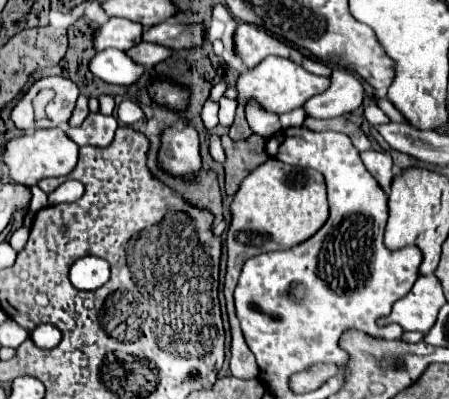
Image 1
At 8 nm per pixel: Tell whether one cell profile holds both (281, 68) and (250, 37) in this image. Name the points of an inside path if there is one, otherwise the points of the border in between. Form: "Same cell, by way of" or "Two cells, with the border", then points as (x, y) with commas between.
Two cells, with the border (245, 69), (253, 69), (262, 61), (265, 61), (266, 57), (278, 56), (289, 59), (296, 63), (296, 65), (301, 65), (306, 71), (320, 76)

